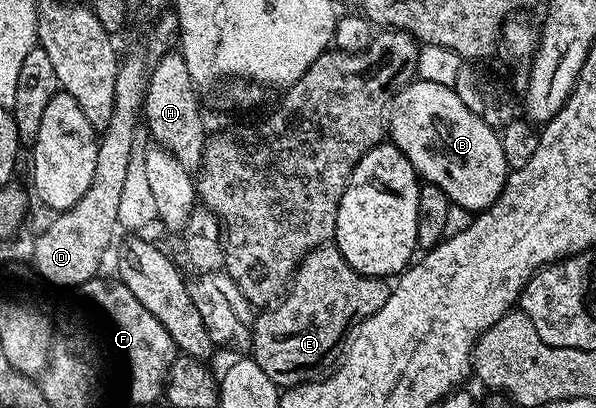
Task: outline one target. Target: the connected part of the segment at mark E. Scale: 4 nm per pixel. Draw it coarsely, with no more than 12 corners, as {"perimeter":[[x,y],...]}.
{"perimeter":[[315,247],[255,320],[281,389],[325,378],[390,287]]}

